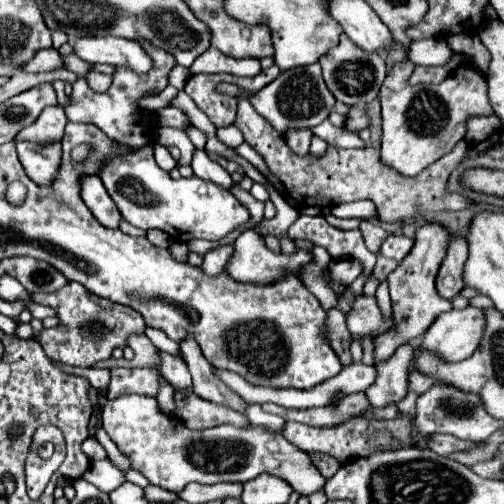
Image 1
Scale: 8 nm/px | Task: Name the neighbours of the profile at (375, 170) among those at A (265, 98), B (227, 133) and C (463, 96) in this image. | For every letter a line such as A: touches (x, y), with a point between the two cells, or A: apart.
A: touches (263, 117)
B: touches (239, 130)
C: touches (417, 173)

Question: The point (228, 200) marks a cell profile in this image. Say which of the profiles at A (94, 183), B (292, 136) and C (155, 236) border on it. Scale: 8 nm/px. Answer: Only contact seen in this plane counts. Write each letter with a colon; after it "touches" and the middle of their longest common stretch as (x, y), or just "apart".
A: touches (109, 196)
B: apart
C: touches (161, 230)

